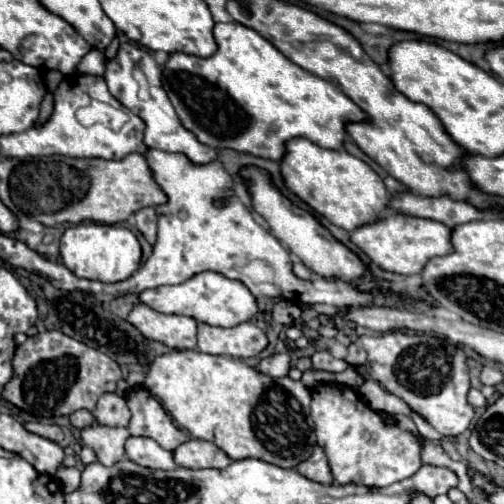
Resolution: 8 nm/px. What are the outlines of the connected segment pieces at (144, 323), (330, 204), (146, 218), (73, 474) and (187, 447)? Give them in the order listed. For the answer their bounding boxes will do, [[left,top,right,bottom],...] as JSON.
[[127,304,197,350],[281,138,389,232],[137,208,157,244],[55,468,81,492],[173,440,231,468]]

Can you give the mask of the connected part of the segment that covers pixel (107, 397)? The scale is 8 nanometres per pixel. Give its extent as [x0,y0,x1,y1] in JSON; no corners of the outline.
[93,394,131,426]

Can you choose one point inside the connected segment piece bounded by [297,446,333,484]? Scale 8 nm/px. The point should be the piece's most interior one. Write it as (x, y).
(316, 468)

